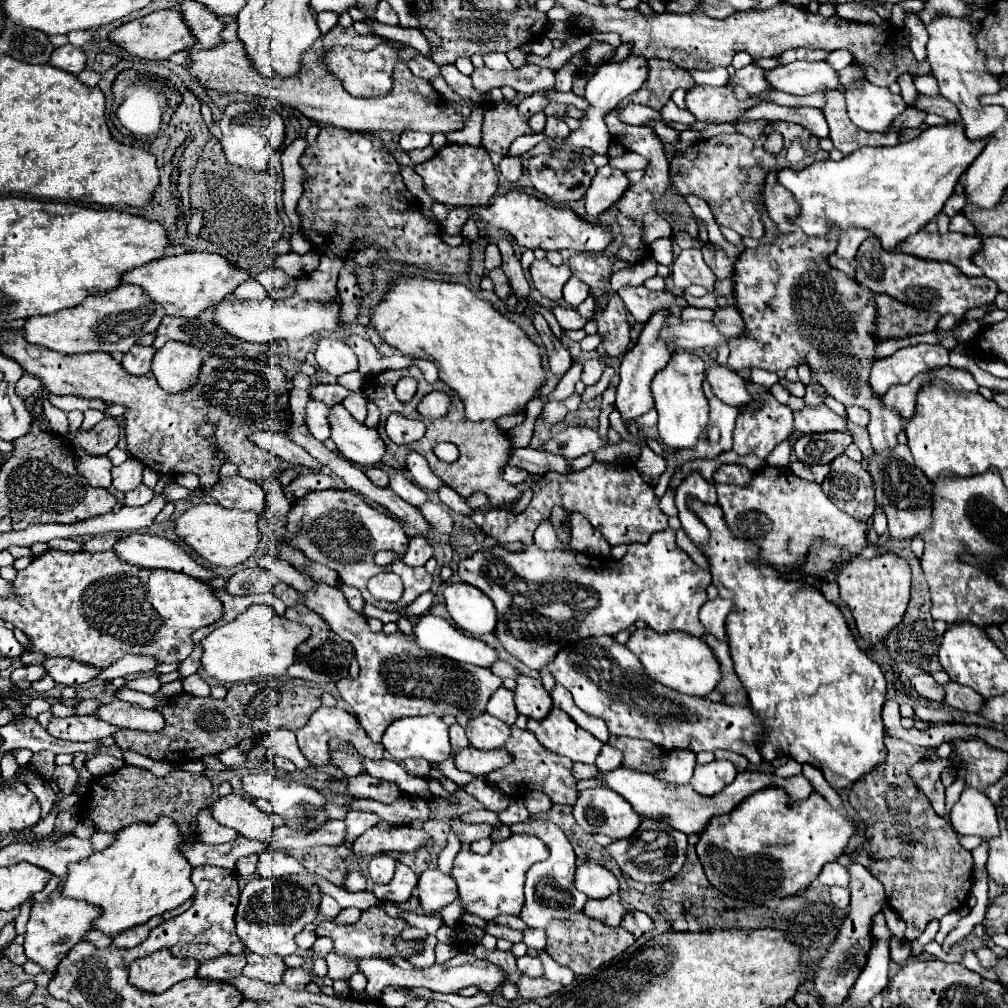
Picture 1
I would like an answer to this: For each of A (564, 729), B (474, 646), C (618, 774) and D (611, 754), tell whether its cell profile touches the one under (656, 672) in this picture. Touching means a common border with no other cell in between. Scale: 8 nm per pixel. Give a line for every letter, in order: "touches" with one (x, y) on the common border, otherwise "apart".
A: apart
B: apart
C: apart
D: apart

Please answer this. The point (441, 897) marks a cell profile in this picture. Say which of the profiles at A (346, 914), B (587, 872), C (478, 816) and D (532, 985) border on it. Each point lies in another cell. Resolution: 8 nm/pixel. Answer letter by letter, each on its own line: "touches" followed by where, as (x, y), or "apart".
A: apart
B: apart
C: apart
D: apart

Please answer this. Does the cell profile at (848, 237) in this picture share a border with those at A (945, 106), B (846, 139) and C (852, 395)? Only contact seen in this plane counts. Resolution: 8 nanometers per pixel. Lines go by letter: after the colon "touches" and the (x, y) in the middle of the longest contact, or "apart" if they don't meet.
A: apart
B: apart
C: touches (837, 242)

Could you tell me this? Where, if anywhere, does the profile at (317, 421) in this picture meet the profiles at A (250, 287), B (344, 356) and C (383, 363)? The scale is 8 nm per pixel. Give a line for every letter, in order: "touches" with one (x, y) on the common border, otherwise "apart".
A: apart
B: apart
C: apart

